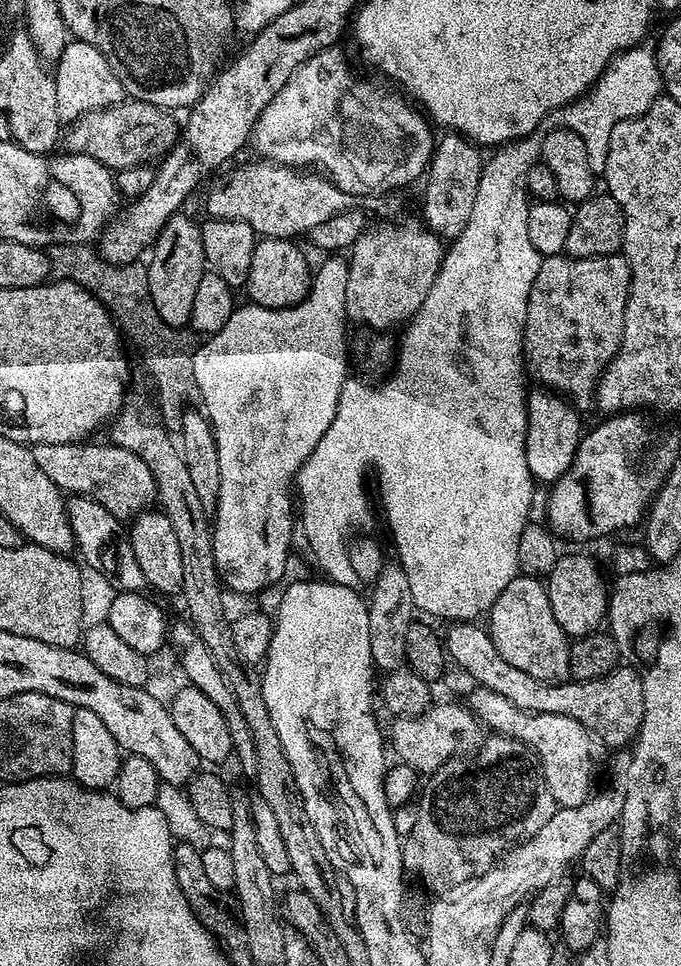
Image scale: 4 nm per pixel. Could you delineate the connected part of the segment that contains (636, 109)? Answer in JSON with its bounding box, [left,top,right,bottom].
[543,42,662,166]

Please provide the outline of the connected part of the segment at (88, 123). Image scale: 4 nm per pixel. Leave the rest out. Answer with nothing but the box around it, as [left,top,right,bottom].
[62,98,178,170]

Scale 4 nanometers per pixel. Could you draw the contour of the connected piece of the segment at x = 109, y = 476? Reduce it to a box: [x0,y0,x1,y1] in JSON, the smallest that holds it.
[31,443,158,522]

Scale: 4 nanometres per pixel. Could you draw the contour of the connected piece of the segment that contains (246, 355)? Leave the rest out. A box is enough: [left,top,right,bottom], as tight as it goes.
[194,254,350,592]

